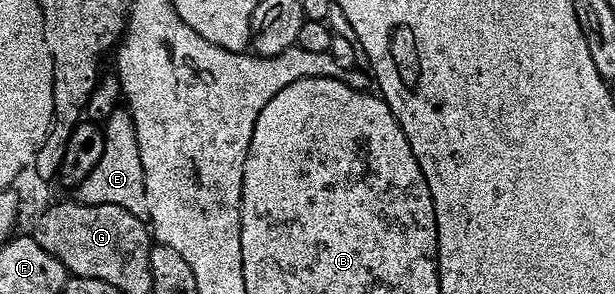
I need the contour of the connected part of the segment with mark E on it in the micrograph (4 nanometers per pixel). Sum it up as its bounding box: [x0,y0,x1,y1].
[75,108,148,219]

